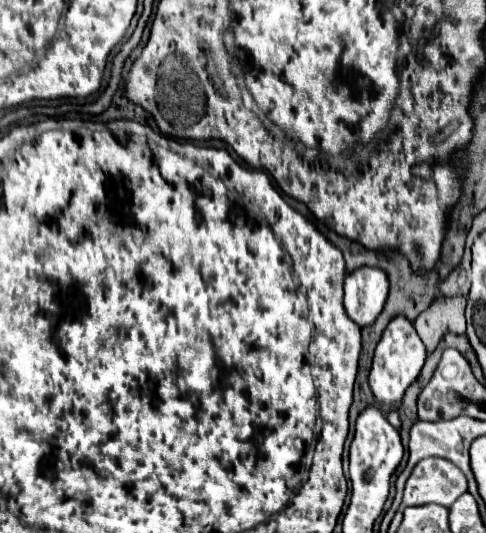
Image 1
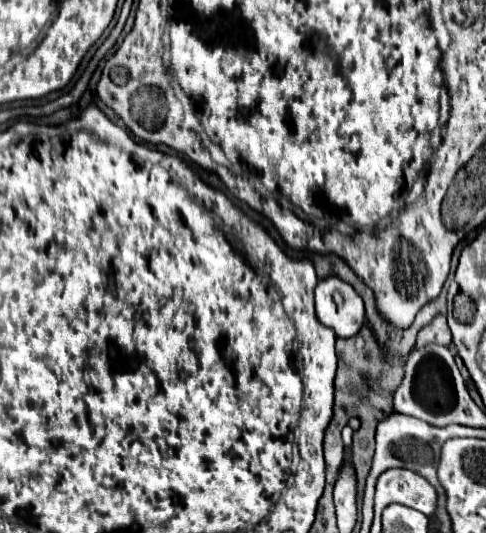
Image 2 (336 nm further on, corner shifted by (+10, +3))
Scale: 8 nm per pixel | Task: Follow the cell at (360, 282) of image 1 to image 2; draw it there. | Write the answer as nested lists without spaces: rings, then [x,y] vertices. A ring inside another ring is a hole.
[[[328,277],[318,283],[318,287],[316,287],[316,315],[322,321],[322,325],[334,329],[336,337],[354,337],[366,319],[362,297],[358,297],[354,287],[346,281],[342,281],[340,277]]]

